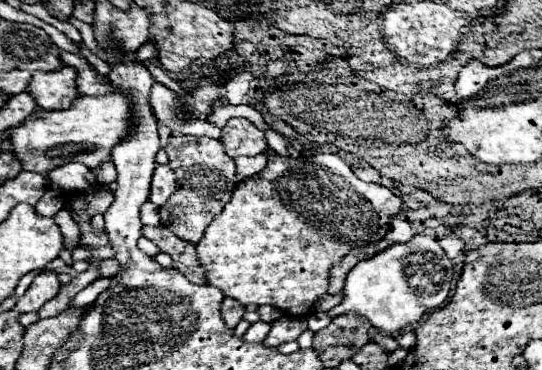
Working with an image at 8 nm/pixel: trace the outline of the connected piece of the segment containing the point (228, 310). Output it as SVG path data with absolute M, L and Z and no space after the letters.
M224 298L224 302L222 302L222 318L224 318L224 324L230 326L230 328L236 328L236 324L244 316L244 310L246 310L244 304L240 304L238 300Z

